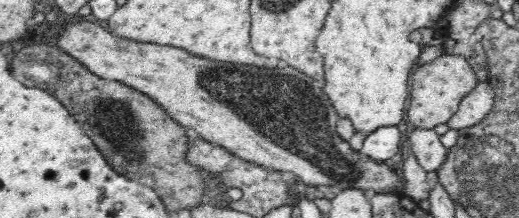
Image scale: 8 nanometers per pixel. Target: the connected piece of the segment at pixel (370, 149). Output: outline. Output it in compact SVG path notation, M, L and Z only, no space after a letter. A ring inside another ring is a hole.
M397 125L381 126L366 135L360 152L377 162L397 159L400 145L405 141L406 134Z

